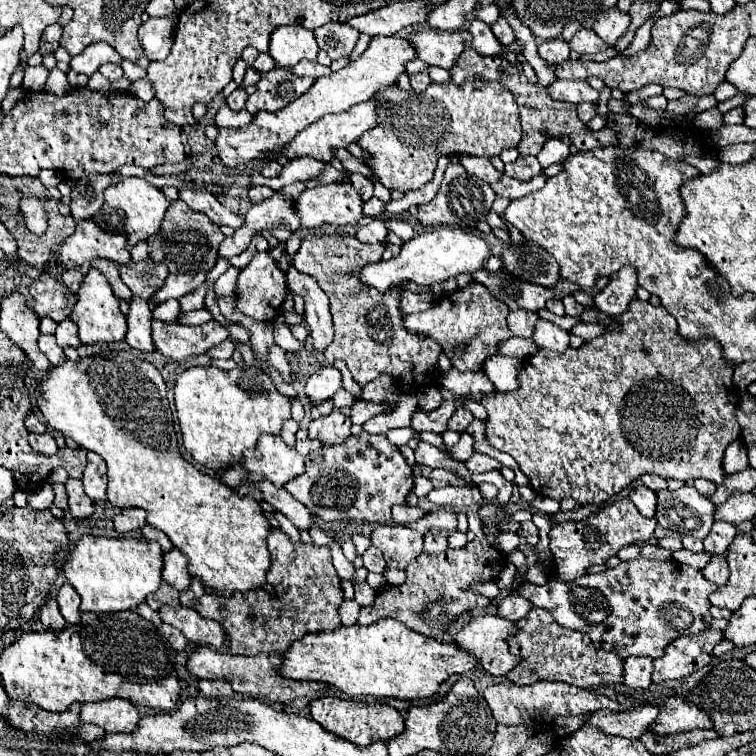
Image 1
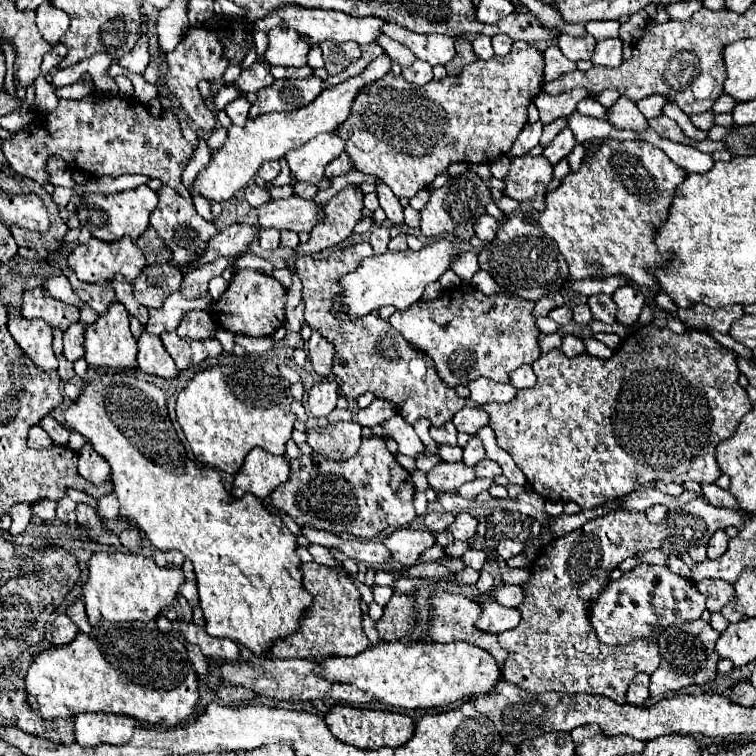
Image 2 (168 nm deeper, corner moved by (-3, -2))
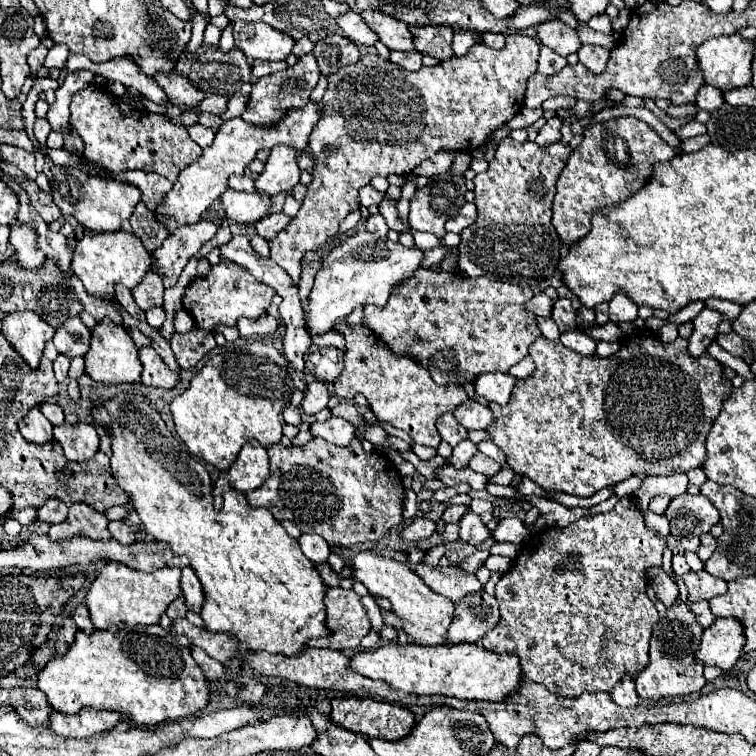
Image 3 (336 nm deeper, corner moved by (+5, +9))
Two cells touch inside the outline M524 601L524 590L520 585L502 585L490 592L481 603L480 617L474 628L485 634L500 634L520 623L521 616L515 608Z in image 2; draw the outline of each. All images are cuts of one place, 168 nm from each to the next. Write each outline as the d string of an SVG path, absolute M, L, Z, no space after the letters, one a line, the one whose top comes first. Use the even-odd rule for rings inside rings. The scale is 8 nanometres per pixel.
M502 585L492 590L489 598L500 606L516 608L524 601L524 590L520 585Z
M484 598L480 617L476 620L474 628L485 634L500 634L513 629L520 621L520 613L515 608L506 608L490 598Z

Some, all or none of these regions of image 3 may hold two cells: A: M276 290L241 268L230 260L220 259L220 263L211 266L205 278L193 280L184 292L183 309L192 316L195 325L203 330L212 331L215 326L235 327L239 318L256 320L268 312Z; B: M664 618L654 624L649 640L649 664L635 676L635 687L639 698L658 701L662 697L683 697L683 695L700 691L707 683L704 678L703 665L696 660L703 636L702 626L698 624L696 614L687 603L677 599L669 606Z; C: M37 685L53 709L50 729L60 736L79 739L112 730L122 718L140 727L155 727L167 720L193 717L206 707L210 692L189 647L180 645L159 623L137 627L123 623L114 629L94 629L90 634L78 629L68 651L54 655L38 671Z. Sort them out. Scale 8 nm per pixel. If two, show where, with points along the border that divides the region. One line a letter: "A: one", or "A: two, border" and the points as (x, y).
A: one
B: one
C: two, border (53, 710), (70, 714), (89, 706), (114, 710), (122, 717)

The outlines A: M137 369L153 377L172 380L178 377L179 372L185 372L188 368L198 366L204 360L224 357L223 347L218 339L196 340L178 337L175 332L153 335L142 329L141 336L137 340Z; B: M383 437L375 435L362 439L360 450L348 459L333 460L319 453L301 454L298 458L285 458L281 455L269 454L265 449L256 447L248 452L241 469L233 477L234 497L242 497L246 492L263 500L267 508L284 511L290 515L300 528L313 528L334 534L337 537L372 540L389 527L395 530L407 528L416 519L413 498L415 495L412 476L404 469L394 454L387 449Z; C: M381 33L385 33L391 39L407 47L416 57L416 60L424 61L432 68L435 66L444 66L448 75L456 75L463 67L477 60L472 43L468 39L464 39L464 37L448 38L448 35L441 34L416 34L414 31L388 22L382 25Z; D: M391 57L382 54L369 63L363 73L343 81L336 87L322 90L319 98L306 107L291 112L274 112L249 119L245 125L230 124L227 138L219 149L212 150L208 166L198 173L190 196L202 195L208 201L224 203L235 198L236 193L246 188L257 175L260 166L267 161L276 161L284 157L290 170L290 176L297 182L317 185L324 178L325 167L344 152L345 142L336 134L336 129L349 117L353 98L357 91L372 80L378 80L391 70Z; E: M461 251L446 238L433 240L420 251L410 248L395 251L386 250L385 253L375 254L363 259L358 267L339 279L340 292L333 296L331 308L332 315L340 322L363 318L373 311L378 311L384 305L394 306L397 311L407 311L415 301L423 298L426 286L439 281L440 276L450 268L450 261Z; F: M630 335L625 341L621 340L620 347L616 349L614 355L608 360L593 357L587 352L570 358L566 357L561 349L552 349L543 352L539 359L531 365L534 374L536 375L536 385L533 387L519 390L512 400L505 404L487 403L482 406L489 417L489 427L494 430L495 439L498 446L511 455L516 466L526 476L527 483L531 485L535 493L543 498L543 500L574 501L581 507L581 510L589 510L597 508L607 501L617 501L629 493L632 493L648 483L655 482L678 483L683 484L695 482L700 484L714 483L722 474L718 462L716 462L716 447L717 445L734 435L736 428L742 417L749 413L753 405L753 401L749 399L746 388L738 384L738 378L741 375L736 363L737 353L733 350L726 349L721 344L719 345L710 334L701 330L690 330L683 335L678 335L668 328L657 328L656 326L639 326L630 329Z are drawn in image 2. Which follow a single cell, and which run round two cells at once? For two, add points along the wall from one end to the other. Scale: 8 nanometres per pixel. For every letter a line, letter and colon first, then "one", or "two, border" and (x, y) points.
A: two, border (159, 336), (161, 343), (179, 371)
B: two, border (288, 459), (286, 461), (288, 466), (287, 479), (264, 501)
C: two, border (456, 38), (453, 44), (454, 53), (443, 65)
D: two, border (335, 130), (320, 133), (307, 140), (301, 146), (292, 148), (283, 156)
E: one
F: one

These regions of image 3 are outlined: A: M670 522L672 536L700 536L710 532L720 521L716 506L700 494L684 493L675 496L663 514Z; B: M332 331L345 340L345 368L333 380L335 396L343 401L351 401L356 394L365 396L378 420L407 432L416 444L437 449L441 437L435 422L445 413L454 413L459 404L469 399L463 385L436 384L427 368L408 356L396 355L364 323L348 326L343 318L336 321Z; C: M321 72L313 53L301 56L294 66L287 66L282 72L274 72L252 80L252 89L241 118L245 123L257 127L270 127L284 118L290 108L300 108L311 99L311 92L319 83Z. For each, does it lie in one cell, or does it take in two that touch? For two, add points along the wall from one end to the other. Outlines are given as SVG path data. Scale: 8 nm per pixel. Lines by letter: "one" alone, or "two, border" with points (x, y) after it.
A: one
B: one
C: one

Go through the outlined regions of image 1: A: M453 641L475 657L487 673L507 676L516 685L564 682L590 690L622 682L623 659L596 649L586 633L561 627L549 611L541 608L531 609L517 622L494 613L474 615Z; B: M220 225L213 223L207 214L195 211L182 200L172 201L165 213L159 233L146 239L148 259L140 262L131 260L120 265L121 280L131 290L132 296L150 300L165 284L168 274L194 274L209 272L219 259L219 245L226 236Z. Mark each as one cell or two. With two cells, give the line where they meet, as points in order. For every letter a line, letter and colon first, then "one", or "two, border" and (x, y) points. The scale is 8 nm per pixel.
A: two, border (516, 622), (517, 631), (509, 642), (509, 649), (518, 655), (521, 660), (505, 675)
B: two, border (148, 258), (154, 262), (162, 263), (169, 273)

